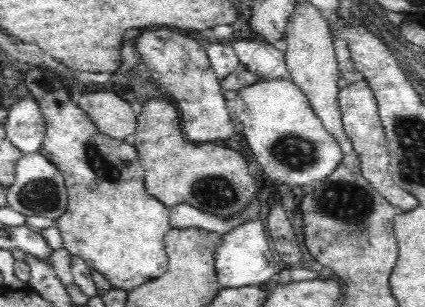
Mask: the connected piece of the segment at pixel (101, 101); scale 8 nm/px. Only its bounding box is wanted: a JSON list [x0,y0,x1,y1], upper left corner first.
[78,92,137,141]

